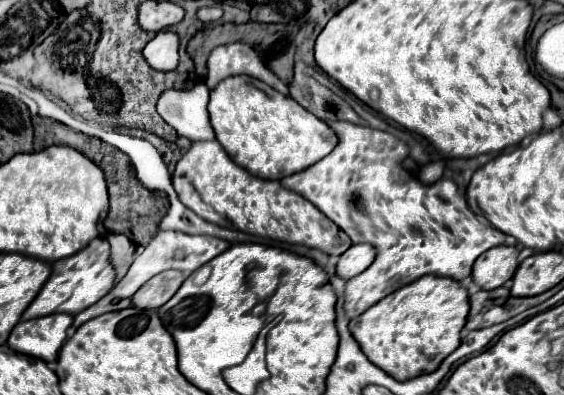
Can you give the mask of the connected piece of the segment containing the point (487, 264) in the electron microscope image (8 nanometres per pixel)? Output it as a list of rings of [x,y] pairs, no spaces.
[[[498,246],[482,254],[472,270],[474,282],[482,290],[494,290],[502,286],[506,280],[510,280],[518,268],[518,248],[510,246]]]

